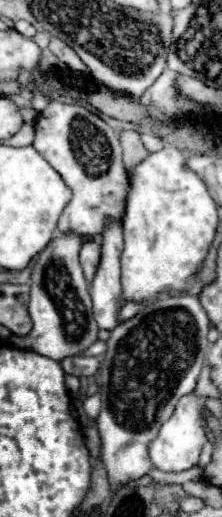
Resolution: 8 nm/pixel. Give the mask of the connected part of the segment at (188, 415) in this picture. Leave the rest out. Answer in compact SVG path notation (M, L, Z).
M194 393L184 395L178 405L176 411L172 413L172 417L162 425L158 437L152 441L150 445L150 459L154 463L154 467L162 469L162 471L186 471L192 469L198 463L200 451L206 437L206 421L204 421L204 397L196 397Z

